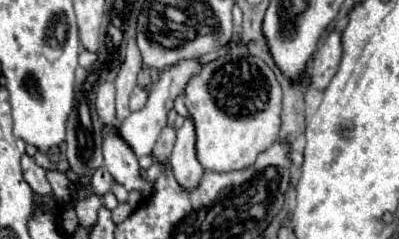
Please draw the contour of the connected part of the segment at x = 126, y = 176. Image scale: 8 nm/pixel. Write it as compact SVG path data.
M116 126L102 128L102 156L104 168L110 172L114 182L126 190L142 190L144 196L152 194L152 184L140 178L140 166L132 148L116 134Z

